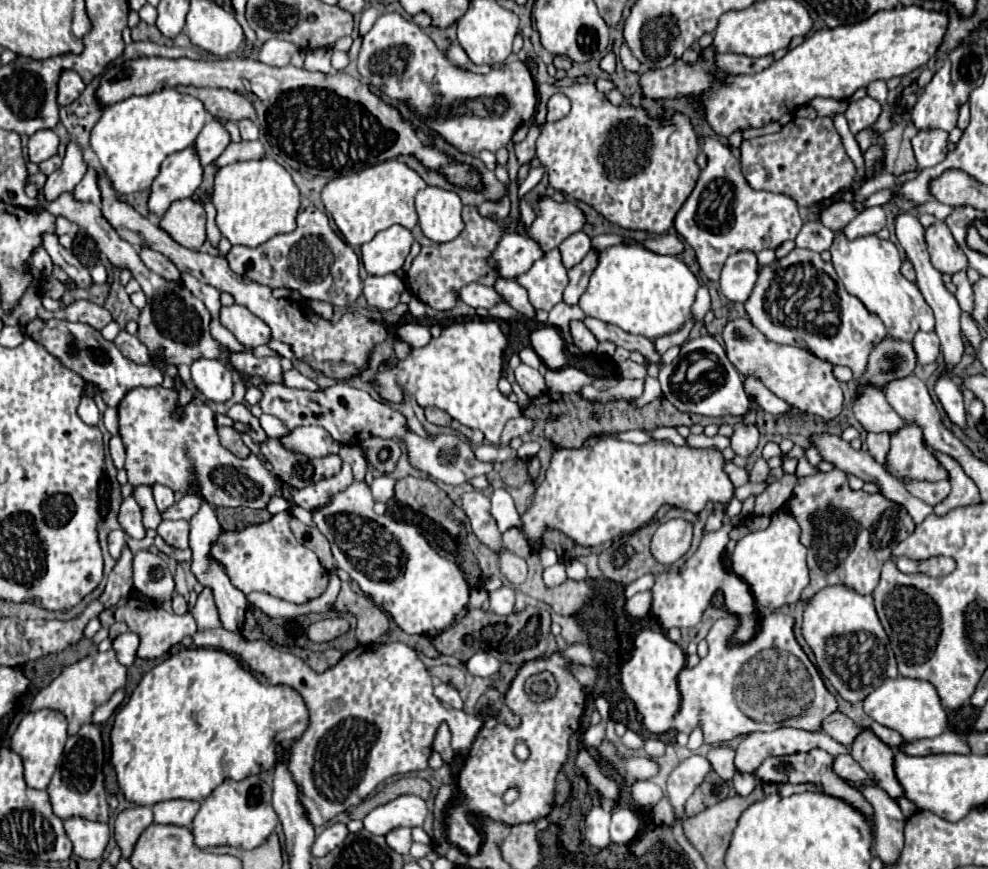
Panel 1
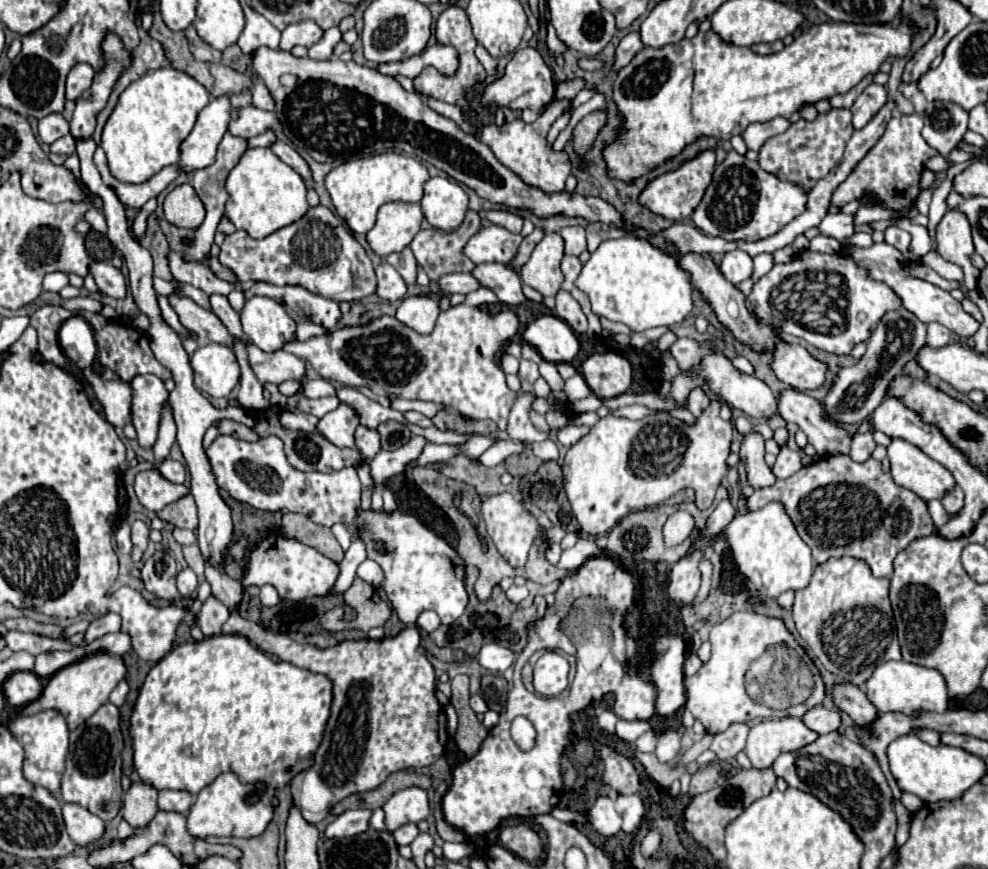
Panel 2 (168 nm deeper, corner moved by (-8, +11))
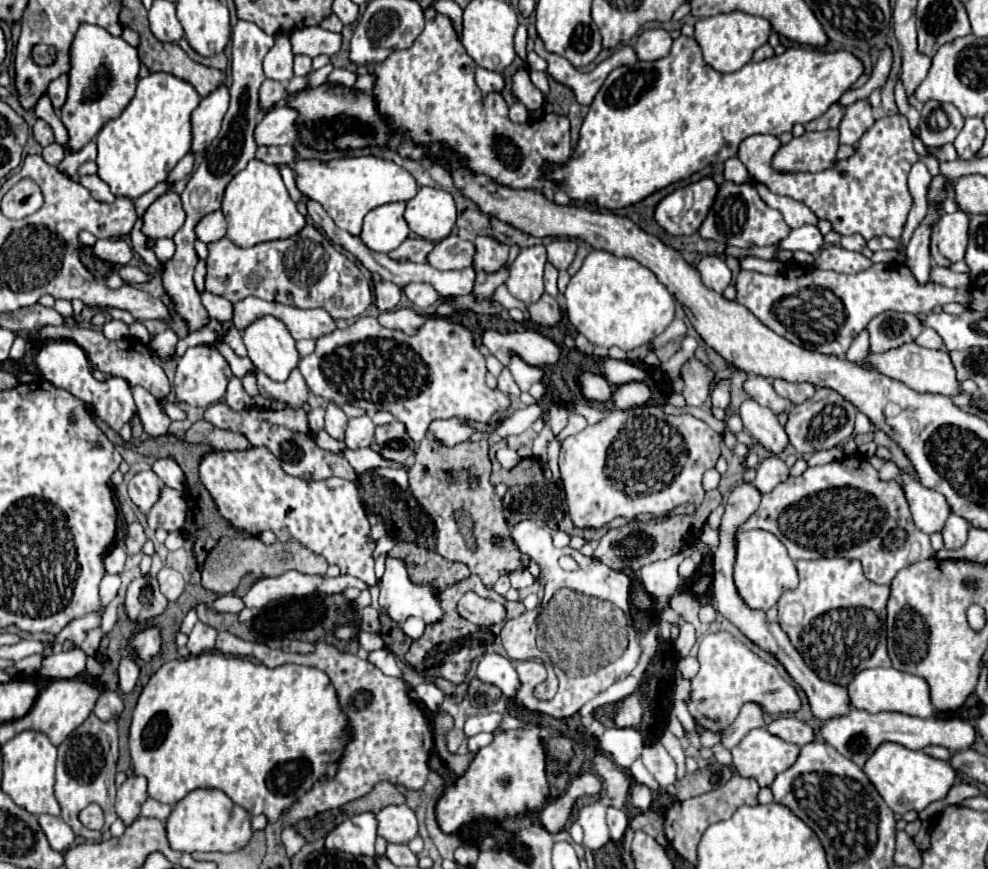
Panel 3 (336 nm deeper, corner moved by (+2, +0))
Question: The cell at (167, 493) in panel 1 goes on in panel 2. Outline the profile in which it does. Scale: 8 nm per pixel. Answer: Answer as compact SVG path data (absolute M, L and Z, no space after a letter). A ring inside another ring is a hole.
M166 459L162 465L160 465L160 475L172 483L184 483L186 479L186 469L182 463L178 461L172 461L172 459Z

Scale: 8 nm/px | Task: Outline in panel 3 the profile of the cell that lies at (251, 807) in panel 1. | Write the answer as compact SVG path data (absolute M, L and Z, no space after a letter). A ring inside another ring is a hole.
M192 790L172 808L166 820L166 836L170 848L180 852L234 852L244 848L252 836L250 814L236 806L222 790Z

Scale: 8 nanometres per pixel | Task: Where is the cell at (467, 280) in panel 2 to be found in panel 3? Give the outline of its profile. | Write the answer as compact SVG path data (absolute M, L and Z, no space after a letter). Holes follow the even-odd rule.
M406 284L402 290L406 292L408 300L422 310L430 308L438 300L438 292L430 284Z

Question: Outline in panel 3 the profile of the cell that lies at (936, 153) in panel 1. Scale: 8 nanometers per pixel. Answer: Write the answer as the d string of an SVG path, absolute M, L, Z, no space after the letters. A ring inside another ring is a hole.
M936 100L926 102L920 114L920 138L926 146L934 148L954 142L964 124L964 116L958 112L958 108L952 104L940 104Z

